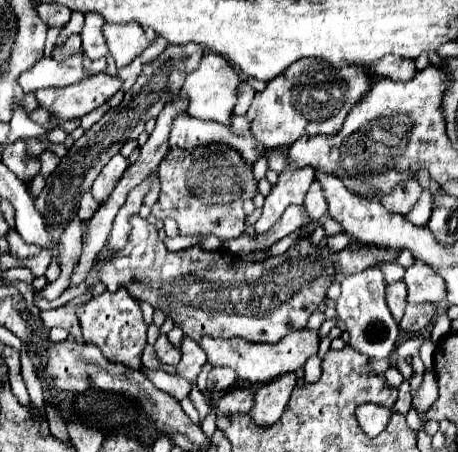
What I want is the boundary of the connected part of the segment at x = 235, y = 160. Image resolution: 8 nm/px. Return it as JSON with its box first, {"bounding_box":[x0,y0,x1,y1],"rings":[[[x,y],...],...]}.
{"bounding_box":[151,145,257,241],"rings":[[[207,145],[197,147],[195,151],[179,151],[173,147],[167,159],[159,165],[159,181],[161,181],[161,197],[157,205],[151,209],[155,219],[175,219],[179,227],[179,235],[213,235],[221,241],[233,239],[245,231],[245,211],[243,203],[253,199],[257,193],[257,179],[253,177],[253,169],[245,163],[245,159],[227,145]]]}

